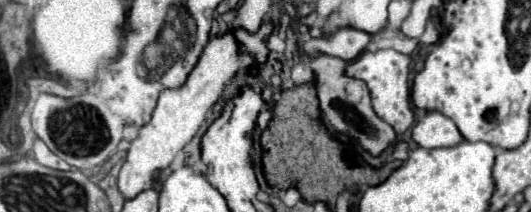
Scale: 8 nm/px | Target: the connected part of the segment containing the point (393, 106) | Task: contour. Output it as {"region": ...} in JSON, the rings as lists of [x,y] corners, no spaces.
{"region":[[[378,50],[378,52],[366,52],[360,54],[350,66],[348,66],[348,76],[362,78],[368,84],[370,96],[372,96],[372,106],[374,112],[388,122],[396,134],[402,134],[408,130],[414,122],[414,114],[410,108],[410,88],[408,88],[408,72],[410,72],[410,56],[404,56],[396,50]]]}

